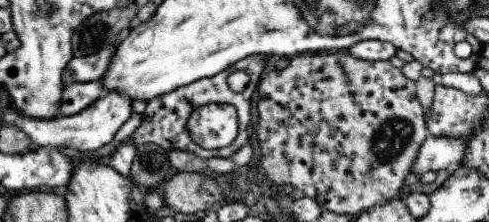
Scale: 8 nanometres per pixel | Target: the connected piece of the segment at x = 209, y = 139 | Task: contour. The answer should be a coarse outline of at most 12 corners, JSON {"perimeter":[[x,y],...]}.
{"perimeter":[[235,107],[194,110],[186,124],[204,151],[237,138]]}

